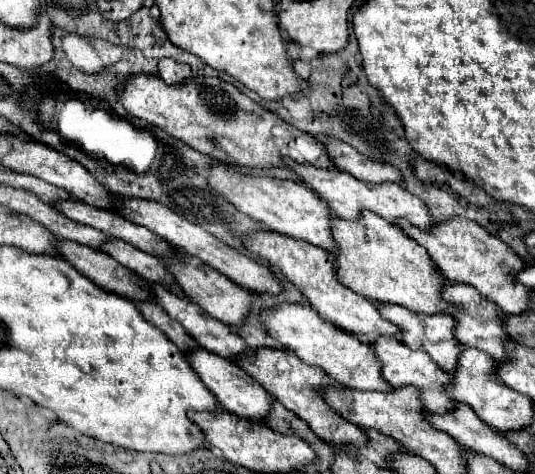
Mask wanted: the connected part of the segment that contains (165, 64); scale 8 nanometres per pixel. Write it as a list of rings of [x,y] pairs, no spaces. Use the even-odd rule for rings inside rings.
[[[162,59],[158,67],[160,67],[160,71],[158,71],[160,77],[168,85],[178,85],[178,83],[182,83],[182,81],[192,77],[190,67],[186,63],[176,63],[174,59]]]

